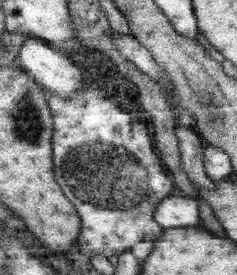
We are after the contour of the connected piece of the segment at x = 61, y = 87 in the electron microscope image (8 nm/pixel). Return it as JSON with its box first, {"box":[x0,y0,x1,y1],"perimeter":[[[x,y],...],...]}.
{"box":[16,37,88,97],"perimeter":[[[34,37],[26,38],[16,59],[16,63],[26,73],[44,89],[49,89],[56,97],[72,97],[88,77],[86,70],[74,64],[70,57],[67,58],[60,50]]]}

